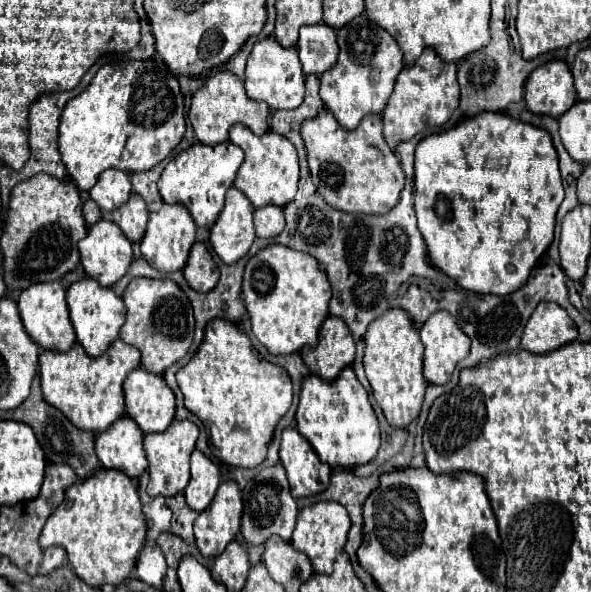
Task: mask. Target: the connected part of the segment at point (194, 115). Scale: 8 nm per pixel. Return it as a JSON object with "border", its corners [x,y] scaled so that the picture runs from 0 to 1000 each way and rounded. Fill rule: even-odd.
{"border":[[[365,122],[359,132],[352,132],[345,139],[345,145],[328,155],[325,179],[321,179],[321,189],[318,189],[318,203],[328,216],[328,226],[342,243],[382,240],[386,220],[399,206],[420,213],[430,226],[450,226],[457,220],[453,196],[457,196],[453,176],[423,169],[413,155],[413,139],[389,122]]]}

